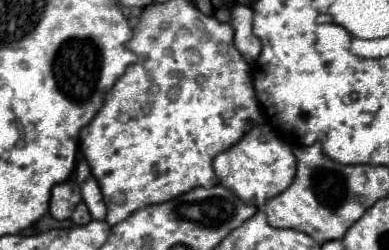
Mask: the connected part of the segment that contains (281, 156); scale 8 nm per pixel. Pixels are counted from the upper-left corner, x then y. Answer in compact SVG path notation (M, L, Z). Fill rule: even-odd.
M260 125L250 129L236 145L214 157L214 173L220 185L228 187L238 199L262 209L268 199L290 187L296 175L296 157L290 145L270 125Z

